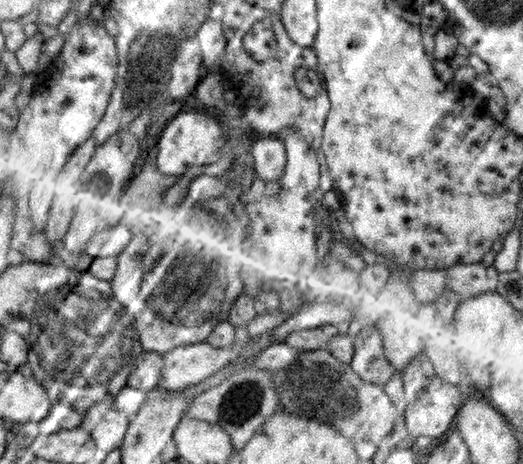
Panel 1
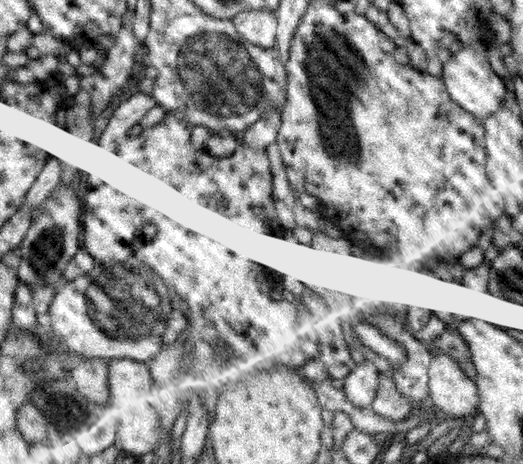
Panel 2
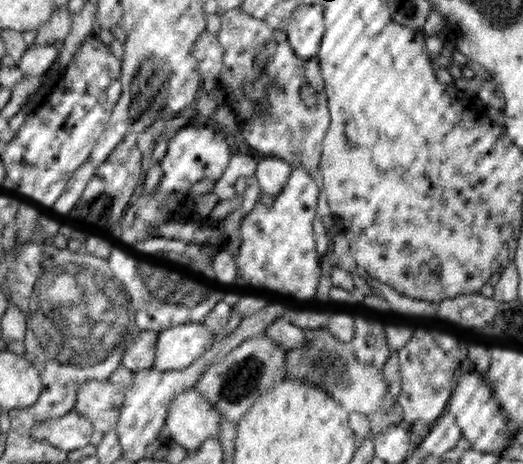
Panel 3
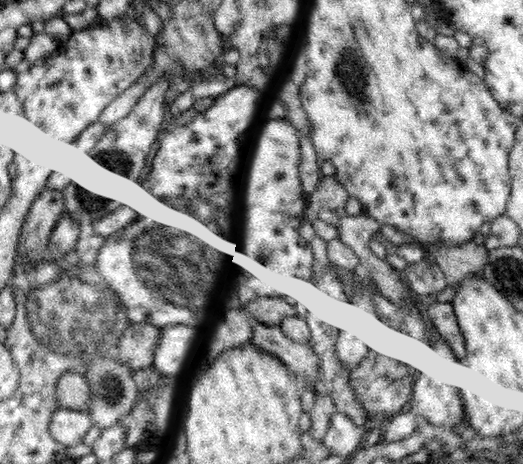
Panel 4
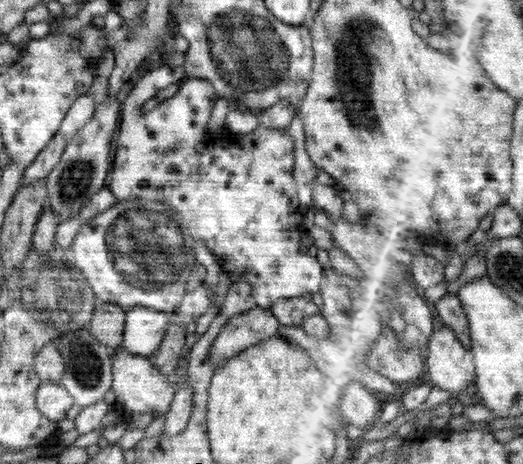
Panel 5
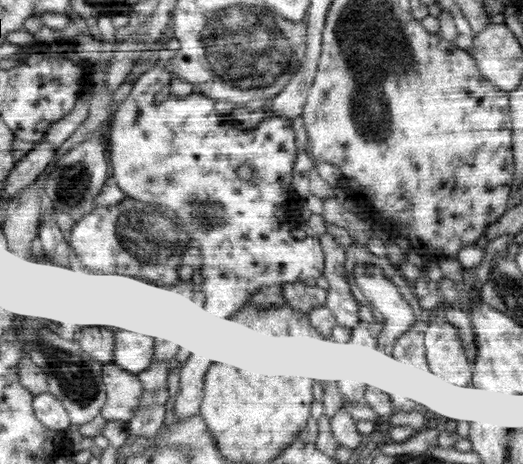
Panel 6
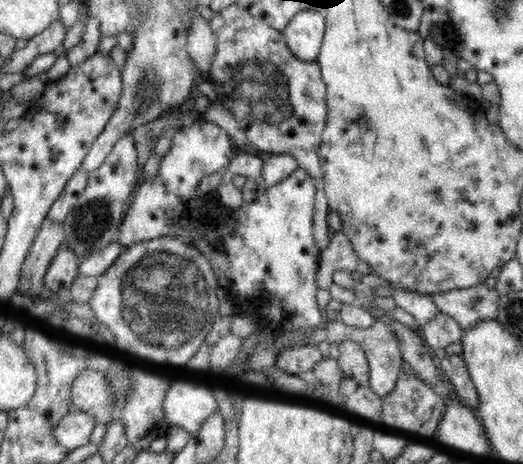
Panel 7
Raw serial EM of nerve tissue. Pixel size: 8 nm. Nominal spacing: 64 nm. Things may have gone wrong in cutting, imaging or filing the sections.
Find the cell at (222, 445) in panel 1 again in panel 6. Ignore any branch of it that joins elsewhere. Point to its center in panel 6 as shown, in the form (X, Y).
(124, 389)

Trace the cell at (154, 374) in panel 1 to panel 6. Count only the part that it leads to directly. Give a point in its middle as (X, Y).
(99, 343)

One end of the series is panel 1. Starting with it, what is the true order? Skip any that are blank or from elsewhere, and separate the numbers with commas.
1, 3, 7, 4, 5, 2, 6

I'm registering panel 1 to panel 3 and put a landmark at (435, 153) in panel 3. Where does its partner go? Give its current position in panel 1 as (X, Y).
(431, 138)

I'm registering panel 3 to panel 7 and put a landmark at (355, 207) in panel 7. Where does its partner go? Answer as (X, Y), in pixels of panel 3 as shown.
(353, 214)

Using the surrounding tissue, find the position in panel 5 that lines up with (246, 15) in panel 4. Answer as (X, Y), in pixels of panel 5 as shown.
(200, 3)

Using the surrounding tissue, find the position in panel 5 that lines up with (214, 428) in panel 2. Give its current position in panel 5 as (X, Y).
(208, 389)

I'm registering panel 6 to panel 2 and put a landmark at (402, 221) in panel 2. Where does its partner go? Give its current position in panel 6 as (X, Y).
(421, 199)

